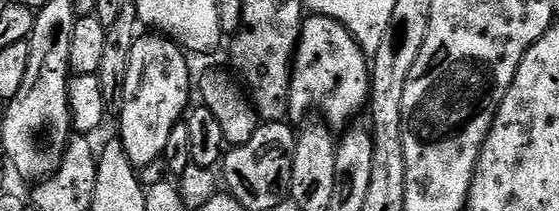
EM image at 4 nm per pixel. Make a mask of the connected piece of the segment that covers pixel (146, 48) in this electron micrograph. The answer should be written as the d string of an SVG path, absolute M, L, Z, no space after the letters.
M139 35L131 42L127 70L121 86L121 100L118 102L117 139L123 145L131 164L136 167L156 164L160 160L155 149L163 149L166 140L176 130L189 105L187 88L193 85L193 81L187 78L188 58L184 50L162 35L147 36L151 37Z

